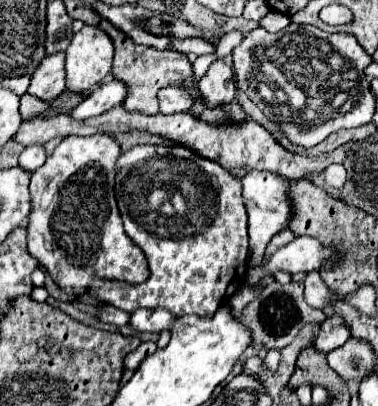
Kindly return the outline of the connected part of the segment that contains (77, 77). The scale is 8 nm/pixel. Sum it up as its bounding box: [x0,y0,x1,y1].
[66,26,114,94]

